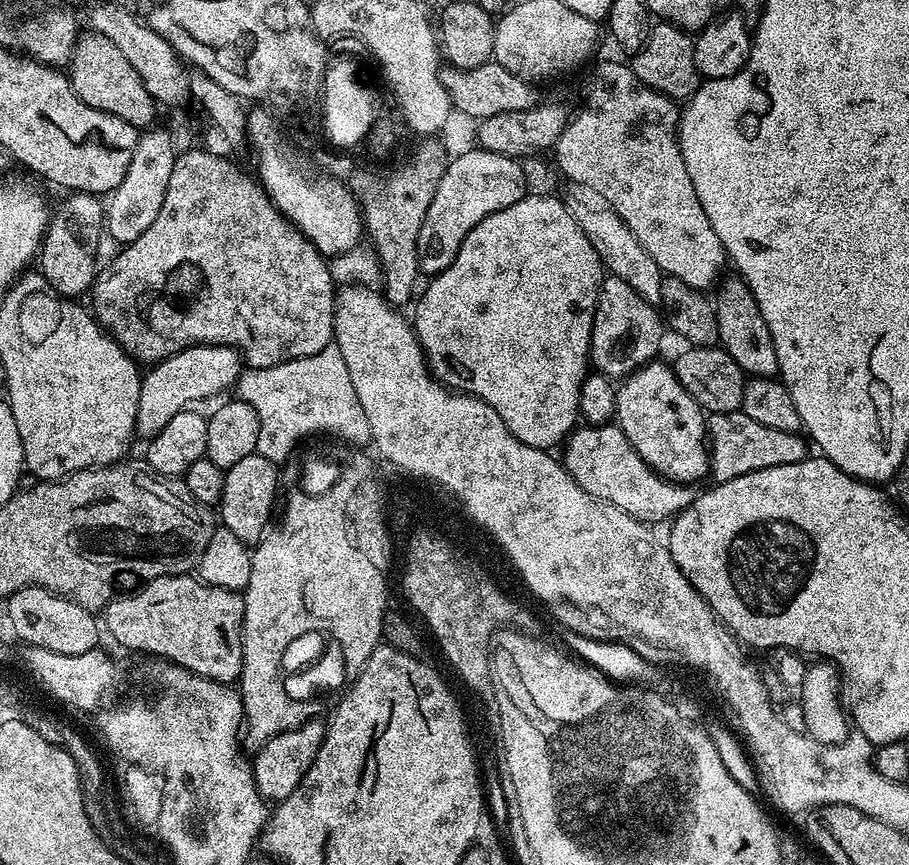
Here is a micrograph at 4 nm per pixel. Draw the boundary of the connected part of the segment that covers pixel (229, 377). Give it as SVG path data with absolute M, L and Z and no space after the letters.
M197 344L190 348L183 348L172 356L167 356L159 364L151 365L143 373L138 394L138 414L136 415L136 436L151 438L178 414L195 400L208 400L219 392L233 387L240 379L242 371L242 357L235 348L228 348L224 344Z

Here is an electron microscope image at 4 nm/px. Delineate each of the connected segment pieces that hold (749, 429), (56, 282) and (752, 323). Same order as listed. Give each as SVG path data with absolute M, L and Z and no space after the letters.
M743 410L713 412L707 417L706 424L710 429L710 476L715 483L721 484L730 478L750 474L754 470L762 470L770 466L786 466L805 459L804 444L806 445L806 440L803 435L762 426L762 422L754 422L754 418L750 418Z
M73 191L65 196L68 197L61 202L60 209L51 213L44 232L38 253L38 271L53 292L65 298L76 298L79 292L91 289L96 279L95 252L100 244L100 232L102 236L106 228L105 205L99 195L91 192Z
M725 275L715 289L717 292L716 296L714 295L714 305L719 347L728 352L730 358L734 358L734 362L738 362L745 377L775 377L780 367L774 354L774 342L770 338L770 330L758 310L758 302L753 298L752 291L748 289L746 282L740 279L739 275L731 275Z

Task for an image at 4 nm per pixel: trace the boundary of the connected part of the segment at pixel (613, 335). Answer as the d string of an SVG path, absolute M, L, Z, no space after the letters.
M605 275L596 299L590 353L591 363L599 375L623 378L657 359L656 351L660 348L660 339L663 338L664 332L666 333L666 324L661 313L656 311L653 305L647 304L636 291L626 286L622 278Z

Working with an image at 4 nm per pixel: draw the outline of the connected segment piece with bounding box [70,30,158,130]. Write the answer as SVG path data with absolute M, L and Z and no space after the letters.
M93 30L85 31L77 35L70 61L70 79L76 97L94 110L102 110L106 114L122 118L124 122L130 122L130 126L137 130L147 129L156 116L157 101L151 96L150 91L146 90L137 70L134 70L110 38Z

